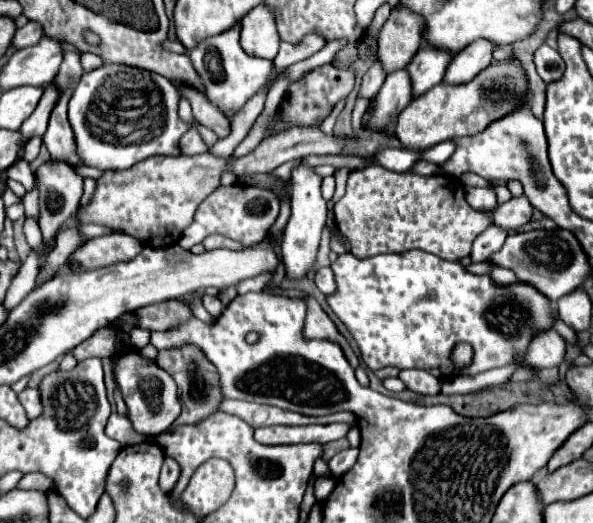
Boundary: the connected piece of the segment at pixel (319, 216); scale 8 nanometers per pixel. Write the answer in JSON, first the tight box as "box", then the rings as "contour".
{"box":[282,166,328,280],"contour":[[[298,166],[292,170],[292,202],[290,202],[292,214],[282,240],[282,256],[284,256],[288,280],[302,280],[316,264],[320,234],[326,222],[326,212],[328,212],[326,200],[320,194],[320,182],[322,178],[316,176],[310,166]]]}

